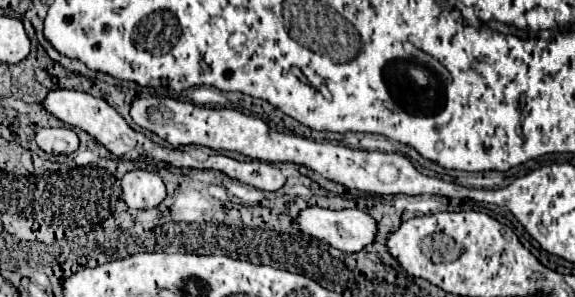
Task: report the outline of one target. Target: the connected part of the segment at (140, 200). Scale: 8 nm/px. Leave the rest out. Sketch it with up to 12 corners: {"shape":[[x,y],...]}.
{"shape":[[127,172],[121,180],[129,208],[155,208],[165,196],[159,174]]}

